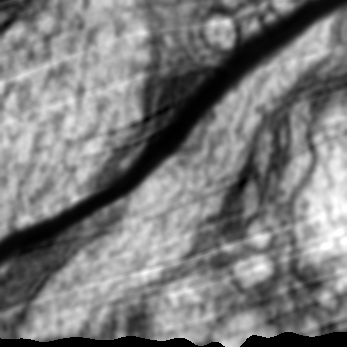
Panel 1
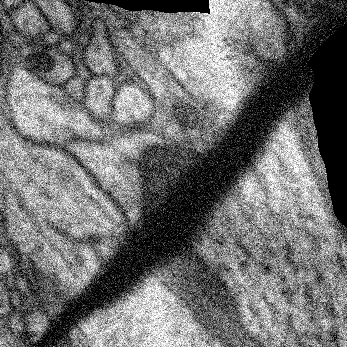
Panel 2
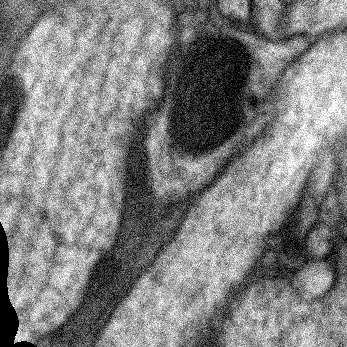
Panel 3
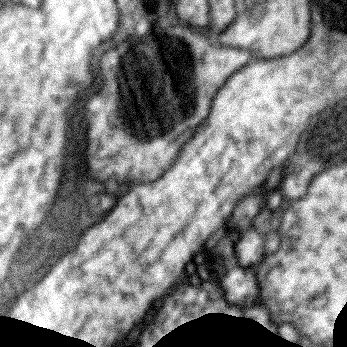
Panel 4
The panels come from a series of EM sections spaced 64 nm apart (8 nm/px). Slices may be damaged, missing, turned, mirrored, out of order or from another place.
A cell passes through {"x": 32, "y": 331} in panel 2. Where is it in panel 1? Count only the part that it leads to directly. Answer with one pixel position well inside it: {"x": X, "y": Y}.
{"x": 257, "y": 238}

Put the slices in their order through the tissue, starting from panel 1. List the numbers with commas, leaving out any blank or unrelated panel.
1, 3, 4, 2

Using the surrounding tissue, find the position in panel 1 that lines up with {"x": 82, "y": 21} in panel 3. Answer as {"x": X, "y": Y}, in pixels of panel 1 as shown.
{"x": 55, "y": 27}

